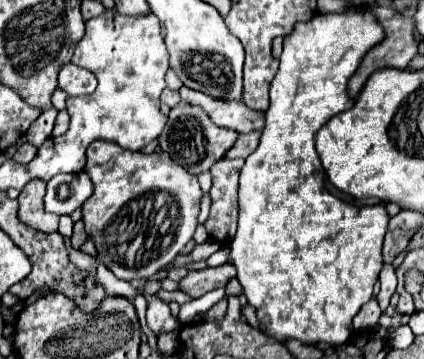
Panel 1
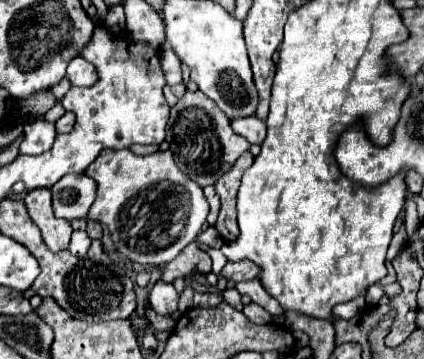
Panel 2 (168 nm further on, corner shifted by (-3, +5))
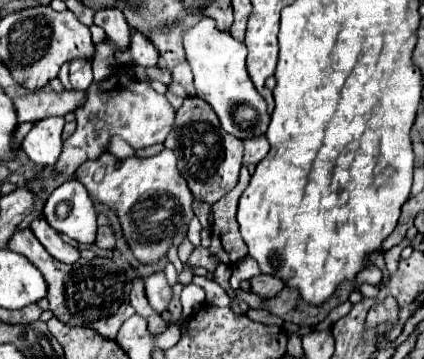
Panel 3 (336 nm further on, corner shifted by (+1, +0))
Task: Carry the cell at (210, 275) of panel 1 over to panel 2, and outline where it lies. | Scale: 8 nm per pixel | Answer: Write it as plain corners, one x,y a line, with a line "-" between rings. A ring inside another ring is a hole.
240,260
240,262
228,262
220,276
224,276
228,282
242,282
242,280
252,280
258,276
258,268
250,260

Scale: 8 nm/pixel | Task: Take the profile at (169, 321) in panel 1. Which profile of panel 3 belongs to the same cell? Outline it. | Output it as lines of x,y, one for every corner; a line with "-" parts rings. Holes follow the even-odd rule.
158,271
146,277
146,297
158,313
168,309
168,303
172,299
172,289
164,277
164,271

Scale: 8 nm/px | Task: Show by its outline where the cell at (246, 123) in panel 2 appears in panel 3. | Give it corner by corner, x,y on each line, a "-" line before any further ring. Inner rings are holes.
254,137
244,139
244,165
258,165
270,151
270,143
266,137

